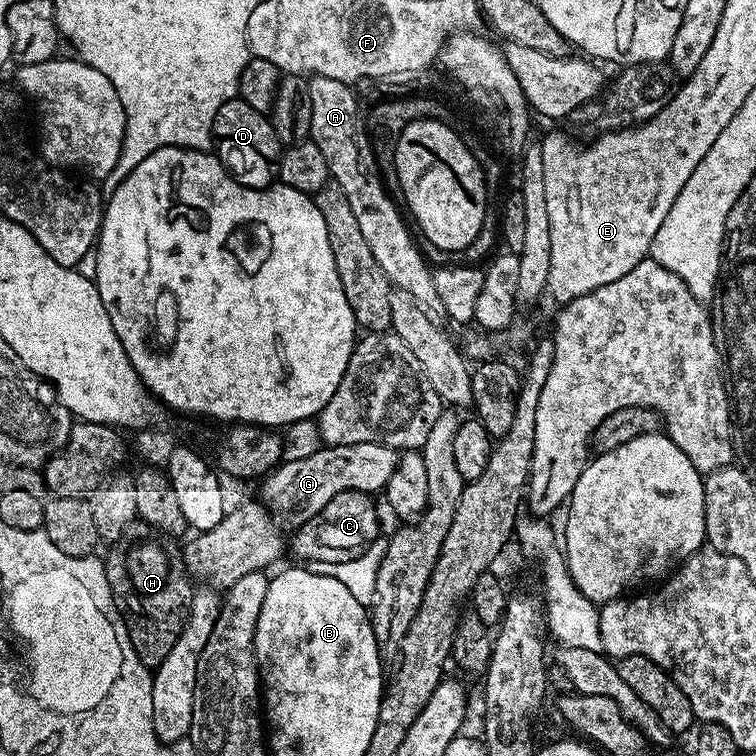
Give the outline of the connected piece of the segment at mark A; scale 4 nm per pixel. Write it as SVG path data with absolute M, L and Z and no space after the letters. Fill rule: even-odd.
M313 75L308 80L310 90L310 130L311 139L326 154L329 177L346 190L346 198L354 210L354 218L358 218L358 227L374 258L378 258L378 266L392 281L397 289L409 291L420 305L431 306L437 303L433 269L428 268L422 253L416 249L396 204L391 200L389 189L384 187L380 175L380 167L372 153L372 143L368 140L365 117L360 116L361 101L347 84L334 78L322 78Z

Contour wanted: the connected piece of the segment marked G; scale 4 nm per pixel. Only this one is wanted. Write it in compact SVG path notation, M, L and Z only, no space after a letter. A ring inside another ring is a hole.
M374 442L322 446L306 458L287 459L274 468L263 479L258 496L271 513L285 516L293 520L293 525L299 526L314 518L330 498L343 492L383 493L399 464L400 455L397 449Z

